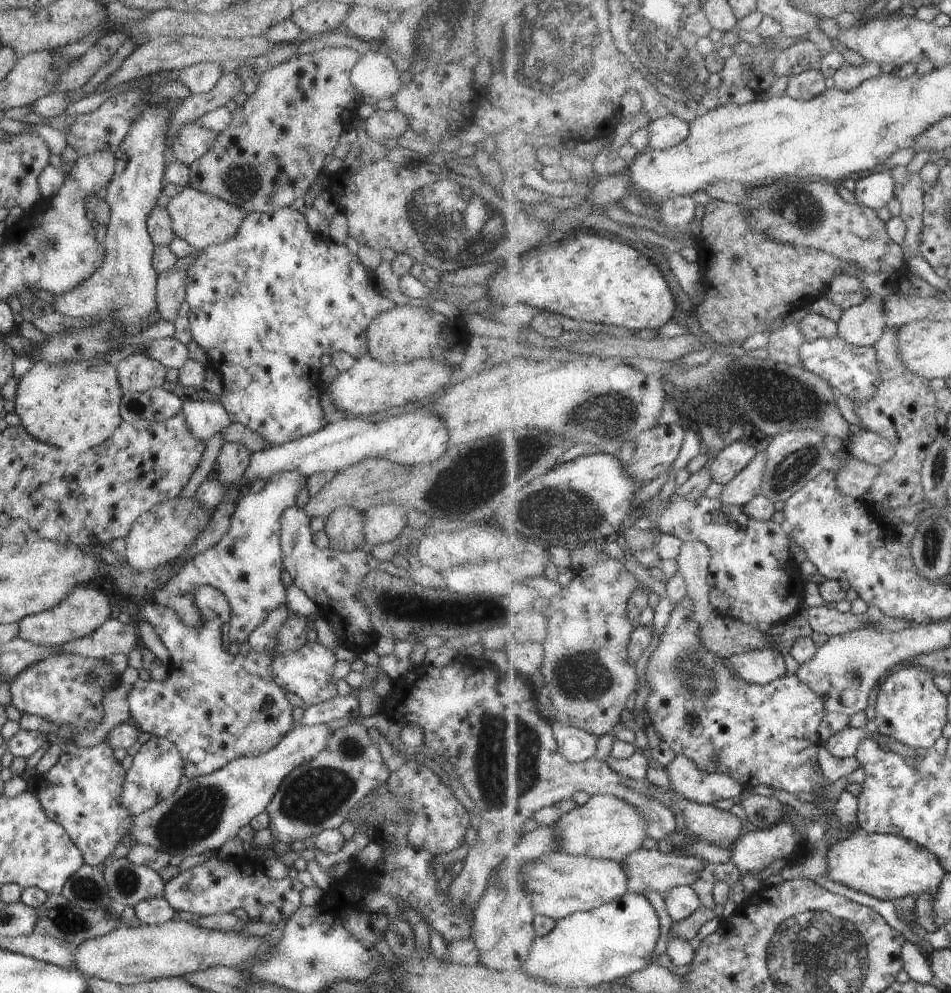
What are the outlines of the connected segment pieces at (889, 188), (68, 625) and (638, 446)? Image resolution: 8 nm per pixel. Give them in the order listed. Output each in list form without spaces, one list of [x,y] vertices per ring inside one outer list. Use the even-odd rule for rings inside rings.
[[[876,169],[855,177],[854,196],[857,204],[873,210],[886,207],[896,196],[896,180],[889,170]]]
[[[79,585],[53,608],[19,619],[15,623],[18,626],[17,637],[36,645],[59,646],[86,637],[96,631],[109,618],[110,612],[111,609],[109,609],[109,602],[105,594]]]
[[[680,424],[659,425],[642,432],[635,440],[622,442],[619,445],[620,451],[616,452],[615,457],[624,464],[633,479],[647,484],[663,476],[667,470],[672,468],[680,455],[685,437],[685,429]]]

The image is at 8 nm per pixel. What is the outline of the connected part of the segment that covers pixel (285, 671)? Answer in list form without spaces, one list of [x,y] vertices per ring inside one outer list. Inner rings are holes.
[[[305,641],[305,644],[297,650],[274,655],[273,660],[270,662],[269,670],[274,683],[278,687],[299,696],[306,705],[314,705],[337,695],[332,675],[335,661],[333,650],[324,648],[317,641]]]

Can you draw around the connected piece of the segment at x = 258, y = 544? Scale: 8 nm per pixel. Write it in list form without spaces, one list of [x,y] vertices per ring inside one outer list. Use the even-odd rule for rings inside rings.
[[[296,470],[279,471],[273,473],[258,492],[245,491],[236,501],[229,529],[217,544],[186,560],[177,575],[159,590],[154,590],[146,600],[171,610],[186,628],[198,629],[203,618],[195,608],[192,596],[196,586],[212,586],[223,593],[230,608],[229,641],[238,645],[245,641],[271,610],[286,603],[286,588],[279,576],[282,554],[278,520],[283,510],[295,504],[297,493],[304,487],[305,479]]]

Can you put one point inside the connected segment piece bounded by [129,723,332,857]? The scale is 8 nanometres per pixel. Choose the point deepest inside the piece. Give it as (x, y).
(205, 811)

